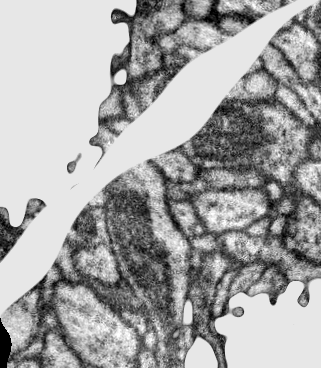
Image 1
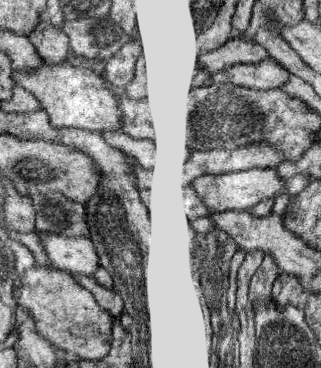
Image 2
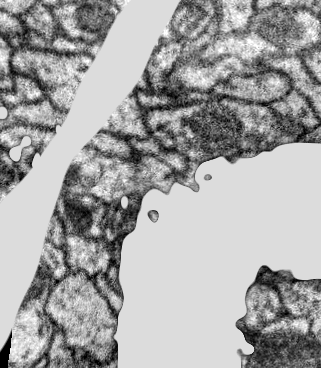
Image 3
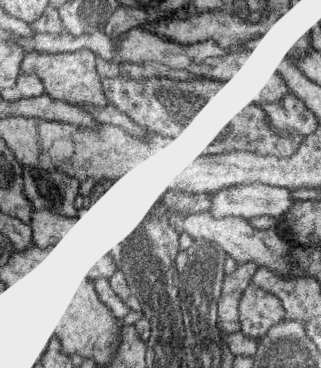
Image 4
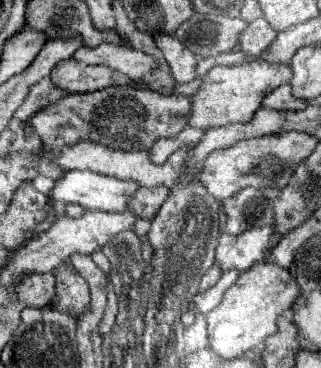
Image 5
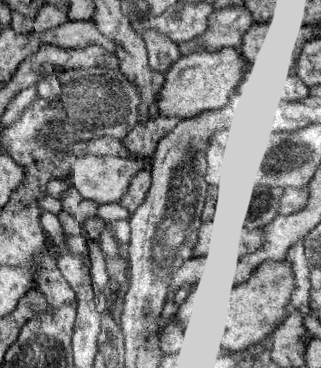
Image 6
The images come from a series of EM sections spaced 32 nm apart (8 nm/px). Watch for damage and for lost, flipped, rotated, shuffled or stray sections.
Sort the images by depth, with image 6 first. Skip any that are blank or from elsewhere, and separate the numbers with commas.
6, 1, 2, 5, 3, 4

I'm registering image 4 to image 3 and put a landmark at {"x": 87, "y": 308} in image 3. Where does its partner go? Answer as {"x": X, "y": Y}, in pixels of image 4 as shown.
{"x": 87, "y": 314}

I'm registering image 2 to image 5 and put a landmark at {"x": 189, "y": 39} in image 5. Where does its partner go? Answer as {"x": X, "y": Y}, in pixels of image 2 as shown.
{"x": 115, "y": 41}

